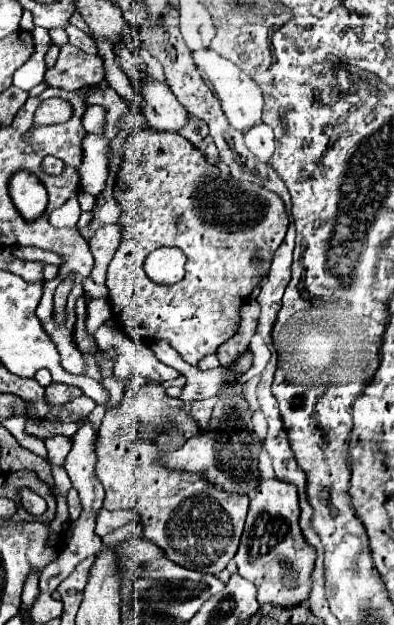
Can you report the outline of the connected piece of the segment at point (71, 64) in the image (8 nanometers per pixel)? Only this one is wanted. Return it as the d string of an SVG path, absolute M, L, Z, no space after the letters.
M67 43L61 47L55 67L47 69L43 79L47 85L57 85L65 91L77 91L81 85L99 85L103 81L103 61L99 55L87 55Z

